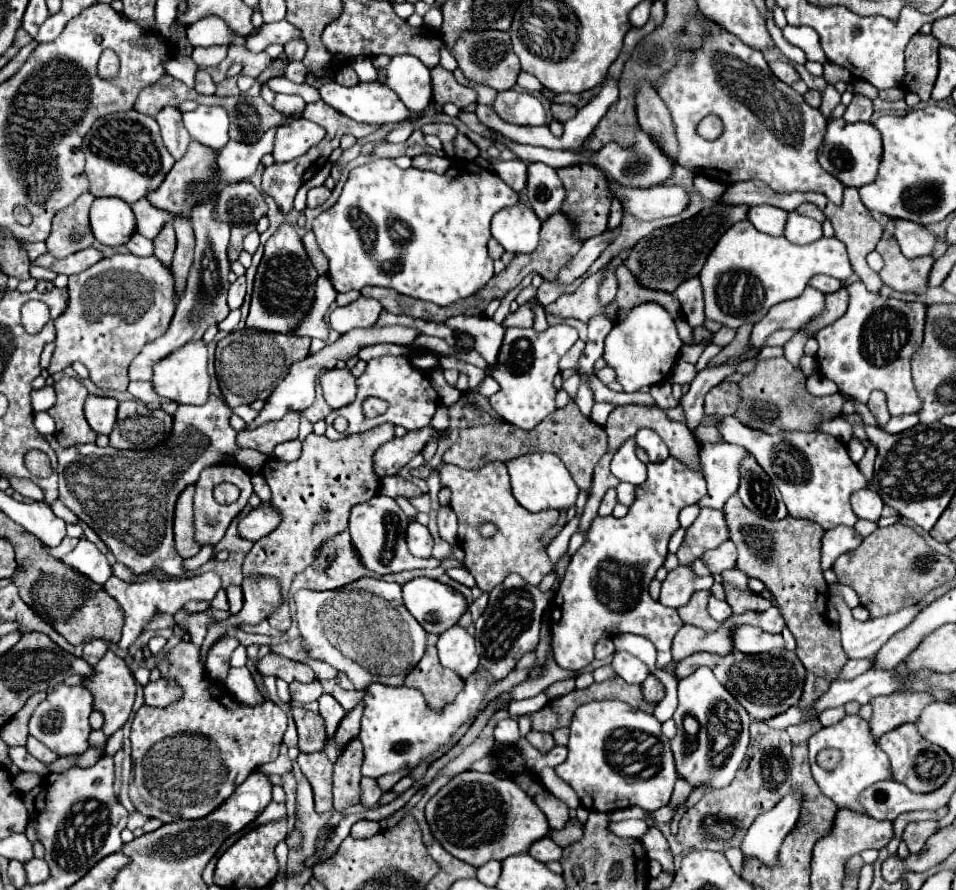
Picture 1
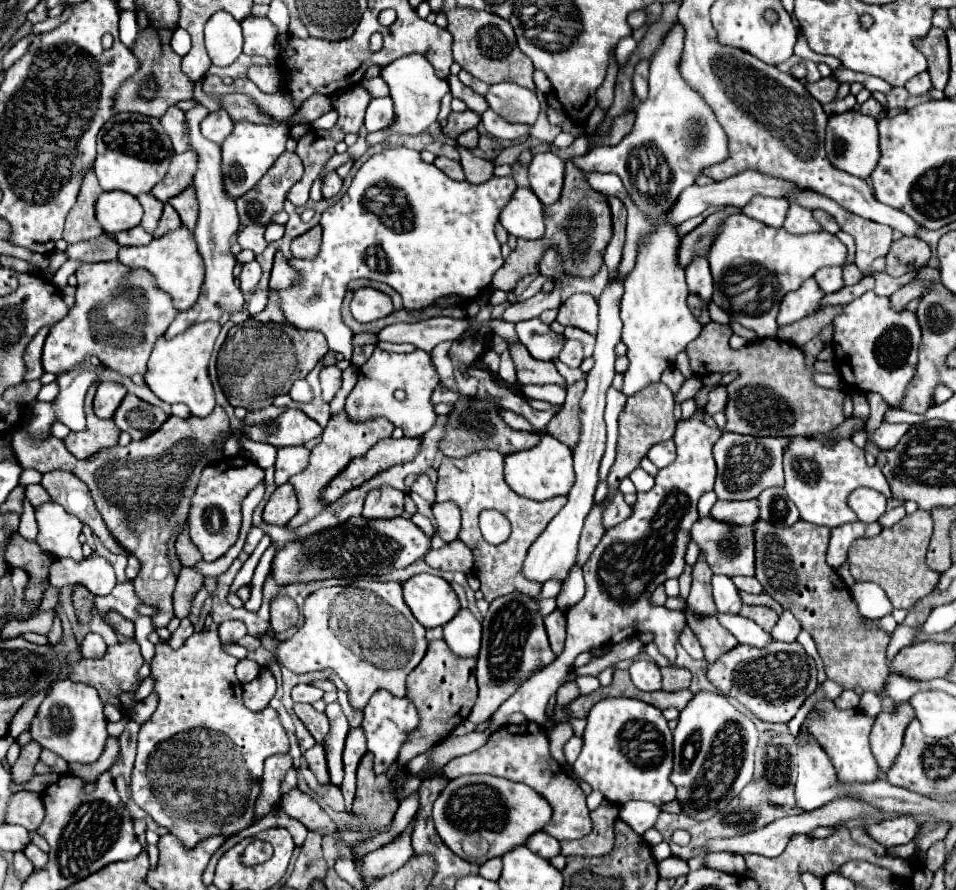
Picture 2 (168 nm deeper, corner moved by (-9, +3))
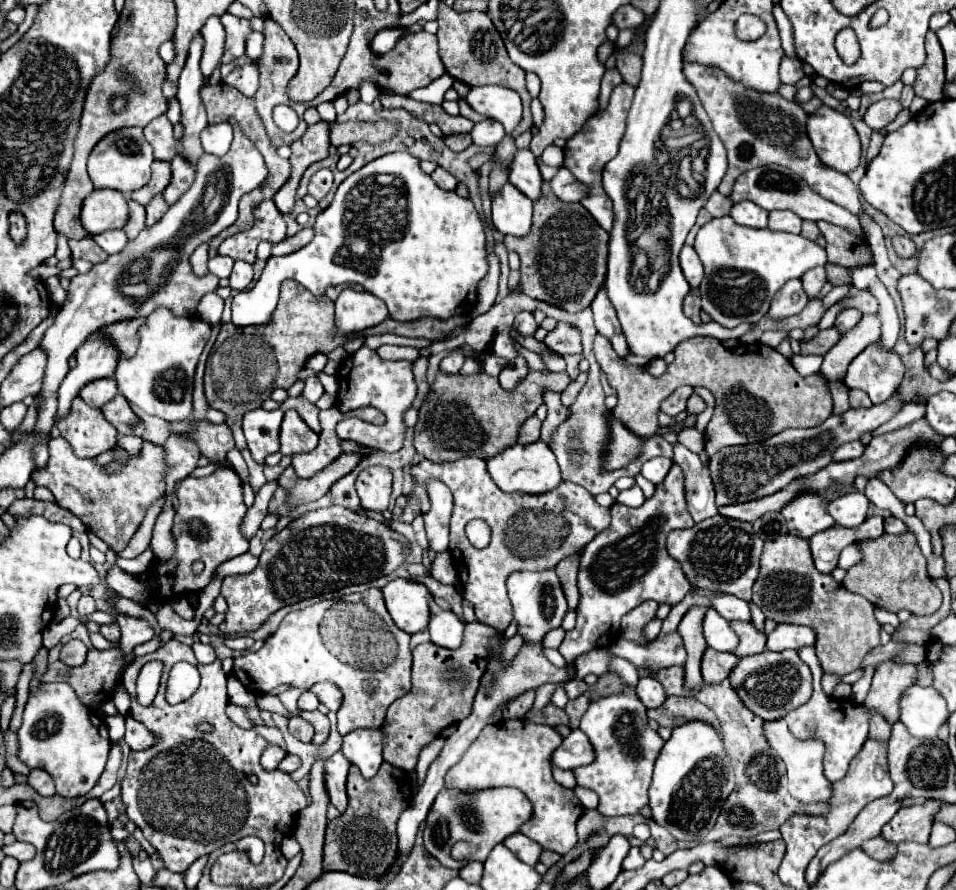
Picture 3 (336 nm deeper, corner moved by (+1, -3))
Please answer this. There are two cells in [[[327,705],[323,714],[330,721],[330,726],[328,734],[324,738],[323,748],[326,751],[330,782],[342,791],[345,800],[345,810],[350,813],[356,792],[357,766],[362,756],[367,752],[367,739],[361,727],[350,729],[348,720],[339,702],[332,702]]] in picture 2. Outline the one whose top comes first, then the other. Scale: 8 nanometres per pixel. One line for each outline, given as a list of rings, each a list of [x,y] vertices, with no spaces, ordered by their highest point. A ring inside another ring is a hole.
[[[339,702],[327,705],[323,714],[330,721],[330,726],[328,734],[324,738],[323,748],[326,751],[330,782],[339,787],[344,777],[343,749],[350,725]]]
[[[361,727],[348,731],[343,749],[344,777],[339,786],[345,800],[345,810],[352,811],[354,795],[356,792],[357,766],[360,759],[367,752],[367,739]]]

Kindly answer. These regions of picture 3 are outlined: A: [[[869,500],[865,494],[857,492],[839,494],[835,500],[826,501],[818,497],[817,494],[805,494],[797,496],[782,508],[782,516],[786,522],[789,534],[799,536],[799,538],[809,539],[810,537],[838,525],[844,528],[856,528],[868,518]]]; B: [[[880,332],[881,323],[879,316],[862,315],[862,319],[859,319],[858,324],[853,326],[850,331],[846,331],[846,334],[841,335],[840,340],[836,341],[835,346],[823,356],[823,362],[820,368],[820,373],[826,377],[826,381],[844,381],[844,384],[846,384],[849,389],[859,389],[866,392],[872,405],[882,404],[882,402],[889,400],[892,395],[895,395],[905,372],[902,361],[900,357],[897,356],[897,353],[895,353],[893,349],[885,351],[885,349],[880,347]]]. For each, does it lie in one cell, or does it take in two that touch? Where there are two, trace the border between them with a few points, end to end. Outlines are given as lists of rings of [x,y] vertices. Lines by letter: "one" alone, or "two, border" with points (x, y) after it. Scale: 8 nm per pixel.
A: two, border (829, 501), (825, 511), (835, 524)
B: two, border (878, 341), (876, 340), (868, 345), (847, 365), (843, 380)

